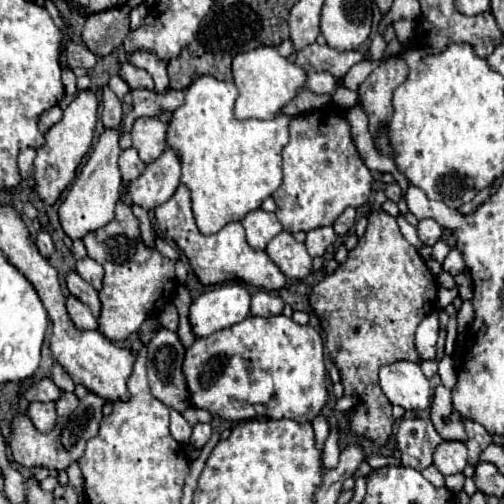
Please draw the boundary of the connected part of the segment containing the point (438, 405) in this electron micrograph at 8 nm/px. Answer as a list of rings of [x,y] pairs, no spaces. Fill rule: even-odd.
[[[443,385],[435,389],[435,397],[431,403],[431,421],[443,439],[459,439],[459,441],[467,439],[461,415],[453,409],[451,391],[445,389]]]

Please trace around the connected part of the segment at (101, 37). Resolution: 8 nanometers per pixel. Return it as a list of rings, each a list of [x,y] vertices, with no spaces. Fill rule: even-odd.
[[[121,9],[93,13],[83,27],[83,43],[99,57],[113,53],[129,33],[129,17]]]

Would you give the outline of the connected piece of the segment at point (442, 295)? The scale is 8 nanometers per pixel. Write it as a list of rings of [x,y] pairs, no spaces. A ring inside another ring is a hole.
[[[458,285],[453,289],[440,288],[437,293],[437,307],[444,309],[447,305],[451,304],[458,295]]]

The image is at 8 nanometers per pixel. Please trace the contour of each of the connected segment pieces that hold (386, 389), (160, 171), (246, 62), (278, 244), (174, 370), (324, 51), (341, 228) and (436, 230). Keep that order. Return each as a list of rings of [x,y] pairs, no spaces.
[[[397,361],[393,365],[385,365],[379,369],[379,387],[383,389],[383,393],[387,395],[387,399],[393,405],[401,405],[407,411],[417,411],[417,409],[425,409],[431,403],[431,385],[429,379],[423,375],[419,363],[411,363],[411,361]]]
[[[165,149],[153,163],[145,167],[145,171],[137,179],[123,183],[121,203],[139,205],[143,209],[155,209],[157,205],[173,197],[179,187],[179,177],[179,155],[173,149]]]
[[[259,47],[253,51],[239,53],[233,59],[233,83],[239,91],[239,97],[233,107],[237,119],[271,119],[281,113],[281,109],[291,99],[295,99],[299,91],[305,89],[307,71],[295,61],[281,57],[275,47]]]
[[[281,231],[279,235],[275,235],[275,237],[267,243],[267,249],[265,249],[265,251],[267,251],[267,255],[279,265],[279,269],[283,271],[283,275],[285,275],[287,279],[305,279],[305,277],[311,273],[311,257],[309,257],[305,245],[299,243],[299,241],[295,241],[289,231]]]
[[[159,329],[149,343],[147,377],[155,399],[179,413],[189,407],[187,385],[181,371],[185,349],[173,331]]]
[[[309,45],[305,49],[299,51],[297,55],[297,61],[301,65],[305,65],[307,69],[313,69],[313,71],[329,71],[333,77],[343,77],[351,67],[353,63],[359,63],[367,59],[367,53],[359,53],[359,51],[337,51],[329,45]]]
[[[347,207],[339,215],[339,219],[333,223],[333,229],[335,229],[337,235],[347,235],[353,229],[353,225],[355,225],[355,209],[353,207]]]
[[[421,219],[417,225],[417,235],[419,235],[421,243],[435,245],[443,235],[443,227],[435,219]]]

